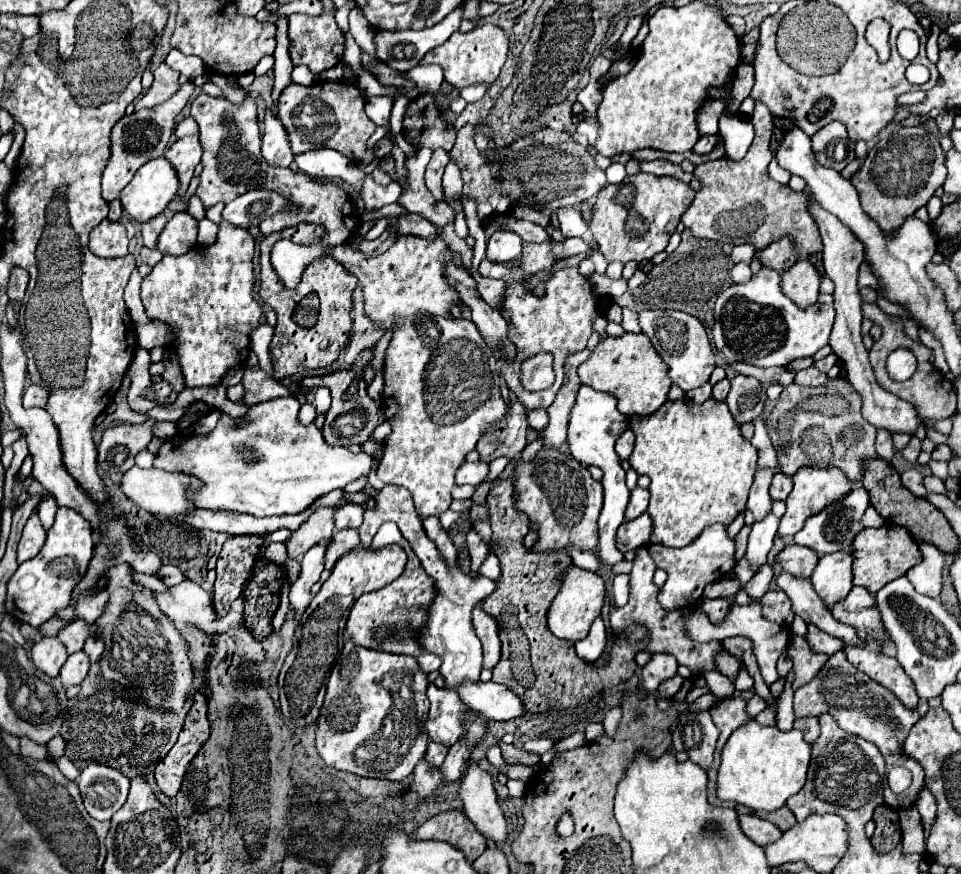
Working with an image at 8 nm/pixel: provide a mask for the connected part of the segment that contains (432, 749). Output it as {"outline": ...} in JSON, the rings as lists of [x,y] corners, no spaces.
{"outline":[[[430,743],[424,759],[426,759],[430,765],[436,765],[436,767],[440,767],[440,765],[442,765],[442,761],[444,761],[444,757],[446,757],[446,753],[448,753],[448,749],[446,749],[444,745]]]}

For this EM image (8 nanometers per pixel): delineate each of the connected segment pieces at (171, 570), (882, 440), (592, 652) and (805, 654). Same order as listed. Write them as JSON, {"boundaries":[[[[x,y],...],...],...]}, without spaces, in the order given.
{"boundaries":[[[[164,565],[164,567],[160,567],[160,571],[156,573],[156,577],[158,577],[164,585],[176,585],[176,583],[180,583],[180,581],[186,579],[186,577],[180,573],[180,569],[174,567],[174,565]]],[[[878,429],[876,431],[876,445],[874,447],[876,447],[878,457],[880,459],[886,459],[886,461],[890,461],[892,455],[896,453],[894,443],[892,443],[892,433],[890,431],[884,431],[884,429]]],[[[601,617],[594,620],[587,637],[575,643],[576,654],[589,663],[595,662],[603,653],[607,642],[606,626]]],[[[794,635],[790,637],[790,643],[788,643],[788,655],[792,657],[794,661],[794,681],[792,681],[792,689],[796,691],[800,685],[806,685],[810,683],[816,673],[822,669],[822,665],[826,663],[828,655],[822,655],[822,653],[814,653],[806,639],[800,637],[800,635]]]]}

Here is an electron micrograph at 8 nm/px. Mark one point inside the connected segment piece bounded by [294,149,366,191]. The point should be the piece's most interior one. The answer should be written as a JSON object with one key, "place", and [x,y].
{"place":[323,162]}

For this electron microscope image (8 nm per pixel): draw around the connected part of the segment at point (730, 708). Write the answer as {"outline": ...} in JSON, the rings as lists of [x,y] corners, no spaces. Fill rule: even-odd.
{"outline":[[[744,699],[720,701],[710,709],[710,713],[712,713],[714,725],[720,729],[720,737],[718,737],[718,743],[716,743],[712,767],[706,771],[708,781],[712,781],[712,777],[716,777],[716,771],[718,771],[718,765],[720,765],[720,751],[722,751],[726,739],[732,735],[732,731],[736,731],[746,721],[750,721],[750,717],[746,715],[746,701]]]}

